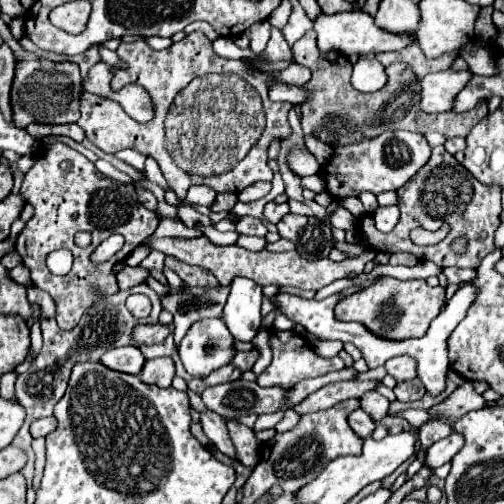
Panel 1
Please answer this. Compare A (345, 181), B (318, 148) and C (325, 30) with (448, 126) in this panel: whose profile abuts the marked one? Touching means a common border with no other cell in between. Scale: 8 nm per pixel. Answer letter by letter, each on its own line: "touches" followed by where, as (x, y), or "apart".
A: touches (379, 135)
B: touches (320, 140)
C: touches (325, 51)

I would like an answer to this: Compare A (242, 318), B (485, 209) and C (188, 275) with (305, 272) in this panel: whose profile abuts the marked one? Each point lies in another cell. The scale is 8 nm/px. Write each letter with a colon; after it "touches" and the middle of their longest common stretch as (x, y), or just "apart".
A: touches (245, 277)
B: touches (372, 248)
C: touches (195, 265)

